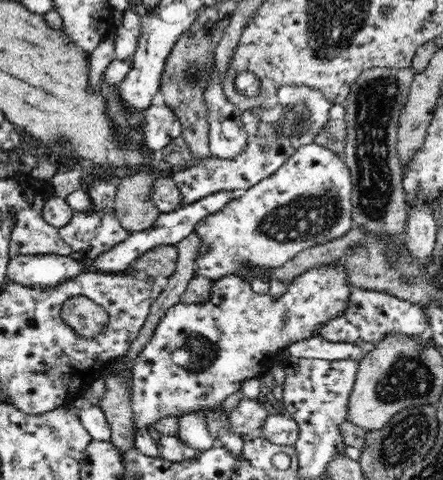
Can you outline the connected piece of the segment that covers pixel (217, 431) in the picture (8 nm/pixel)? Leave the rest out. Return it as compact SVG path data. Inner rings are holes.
M220 406L201 407L198 411L185 411L178 415L180 419L184 415L203 415L205 417L205 427L218 444L224 446L232 454L238 455L243 448L242 436L236 434L231 428L229 415Z

